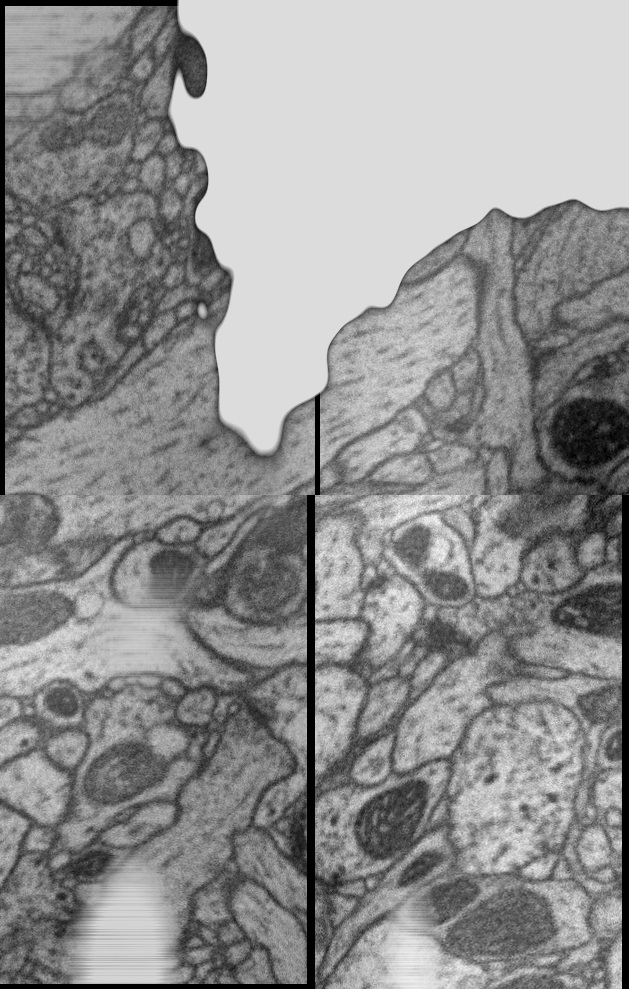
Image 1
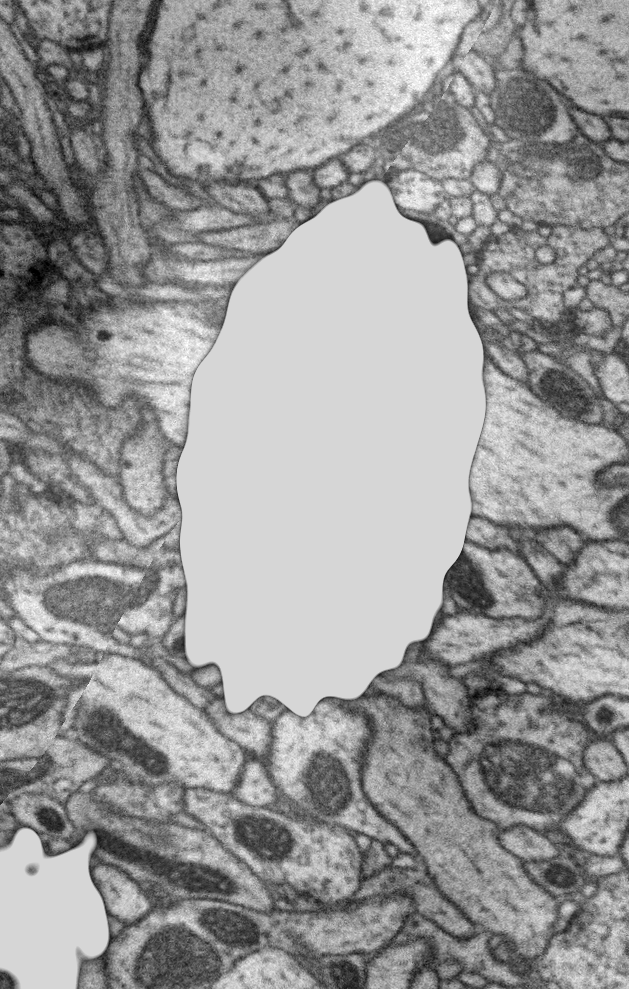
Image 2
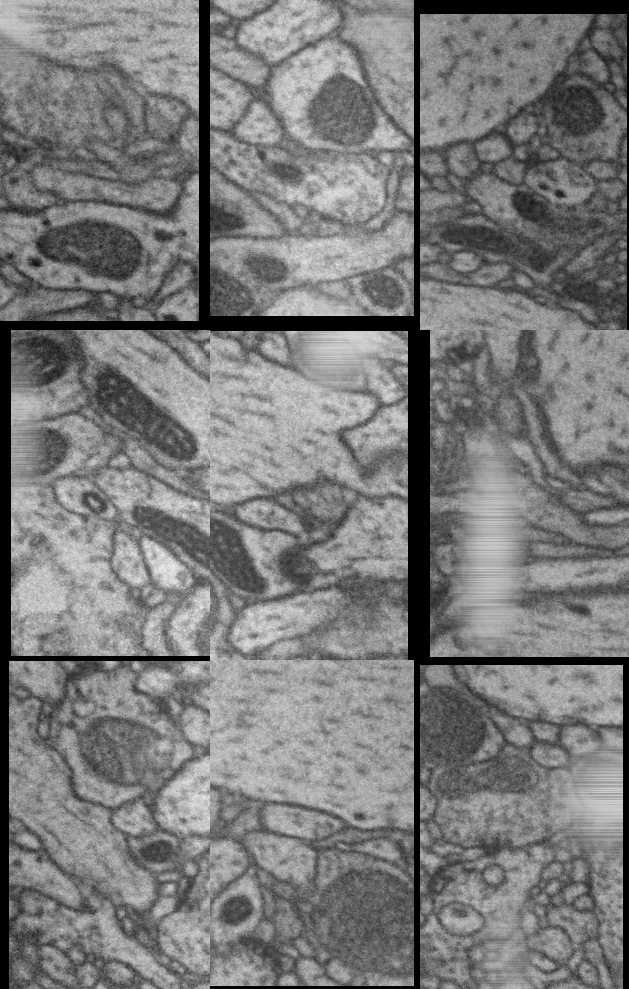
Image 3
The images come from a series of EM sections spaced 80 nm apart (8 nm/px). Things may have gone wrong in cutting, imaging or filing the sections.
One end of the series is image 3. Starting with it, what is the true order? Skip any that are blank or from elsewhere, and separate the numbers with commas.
3, 2, 1

